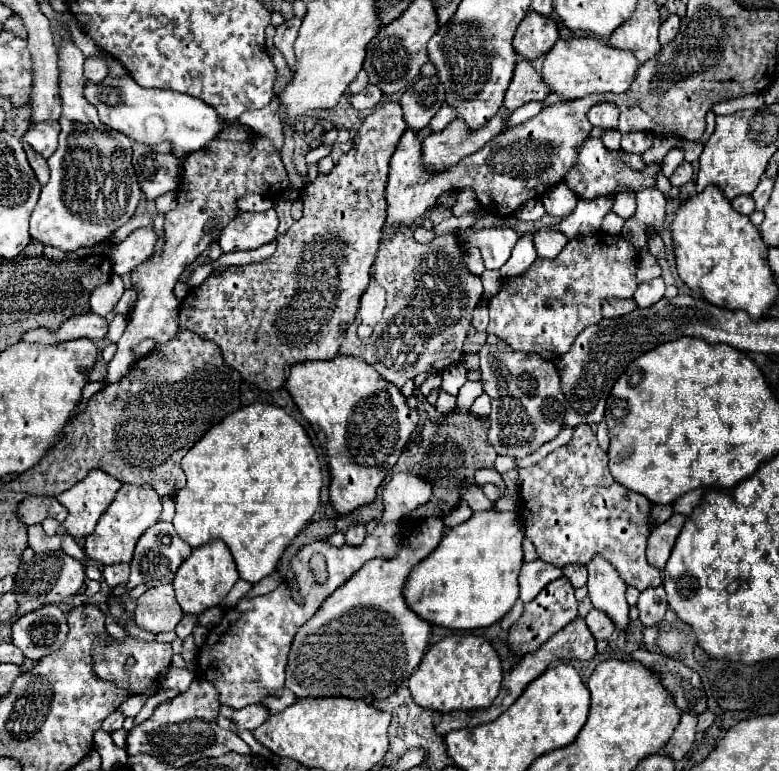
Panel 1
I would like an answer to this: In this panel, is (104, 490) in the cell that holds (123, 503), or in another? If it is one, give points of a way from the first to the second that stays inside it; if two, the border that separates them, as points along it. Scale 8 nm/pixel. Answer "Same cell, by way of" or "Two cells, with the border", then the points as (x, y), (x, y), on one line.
Two cells, with the border (86, 537), (94, 531), (100, 516), (104, 514), (107, 507), (112, 503), (118, 490), (122, 488), (123, 483)

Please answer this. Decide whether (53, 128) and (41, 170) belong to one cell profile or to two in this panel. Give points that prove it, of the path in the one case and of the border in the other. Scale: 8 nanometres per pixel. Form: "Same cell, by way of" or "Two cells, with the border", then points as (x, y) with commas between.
Two cells, with the border (23, 140), (25, 140), (30, 146), (32, 146), (32, 148), (38, 154), (41, 154), (42, 156), (44, 156), (44, 158), (47, 159)

